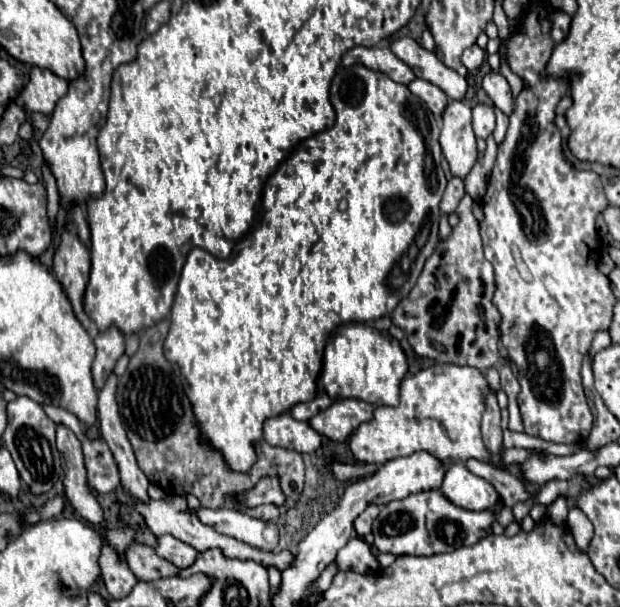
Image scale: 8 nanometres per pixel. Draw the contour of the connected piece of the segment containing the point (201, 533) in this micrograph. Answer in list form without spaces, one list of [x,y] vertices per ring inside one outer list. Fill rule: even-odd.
[[[171,496],[171,498],[163,498],[163,500],[149,500],[149,502],[133,500],[133,508],[135,508],[135,512],[139,512],[139,514],[143,516],[145,524],[149,526],[149,530],[151,530],[155,536],[171,534],[173,538],[177,538],[177,540],[193,546],[193,548],[199,550],[199,552],[205,552],[205,550],[209,550],[209,548],[219,548],[219,550],[223,552],[223,556],[227,556],[227,558],[255,560],[255,562],[259,562],[259,564],[263,564],[265,568],[275,566],[275,568],[279,568],[279,570],[289,568],[289,566],[293,564],[293,560],[295,560],[295,554],[289,552],[289,550],[281,550],[281,552],[277,552],[277,554],[275,554],[275,552],[263,552],[263,550],[259,550],[259,548],[253,548],[253,546],[241,542],[241,540],[235,540],[235,538],[231,538],[231,536],[223,536],[223,534],[215,532],[211,526],[201,524],[199,518],[197,518],[193,512],[189,512],[187,502],[183,500],[183,496]]]

